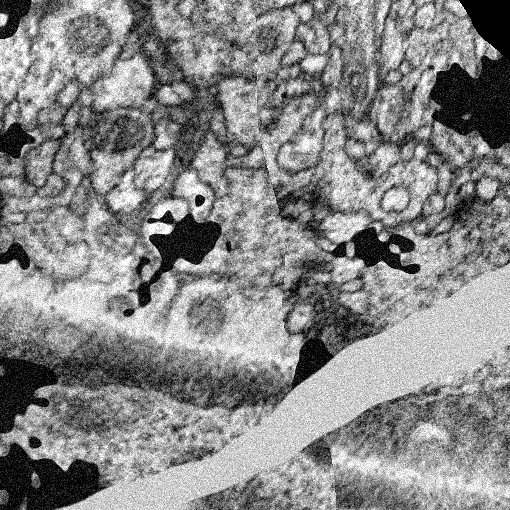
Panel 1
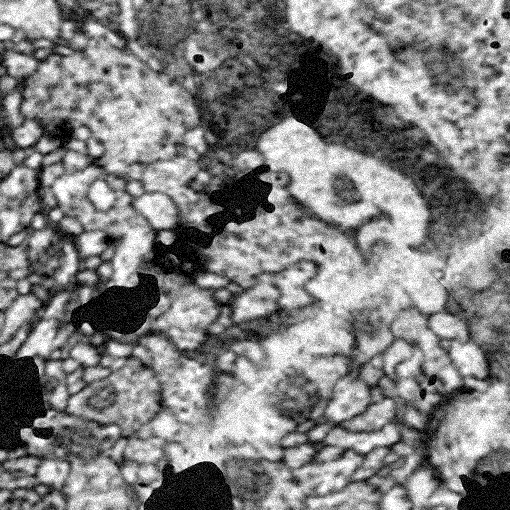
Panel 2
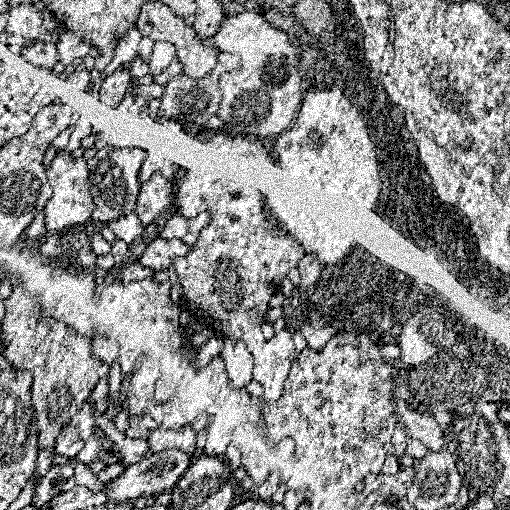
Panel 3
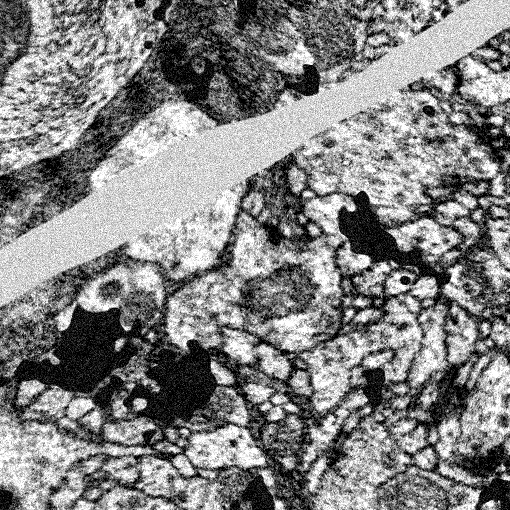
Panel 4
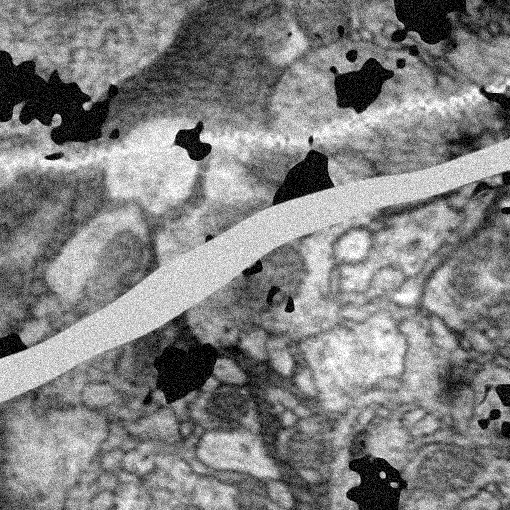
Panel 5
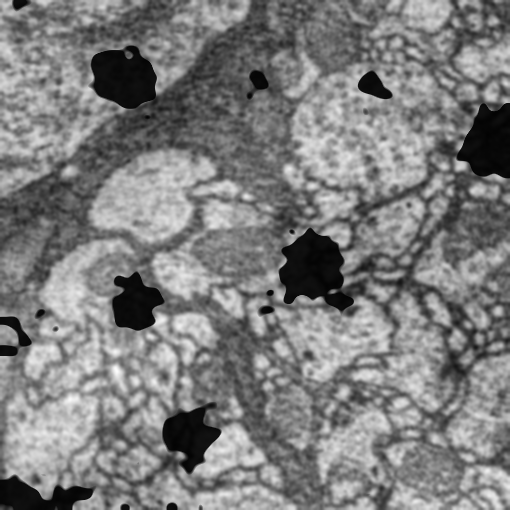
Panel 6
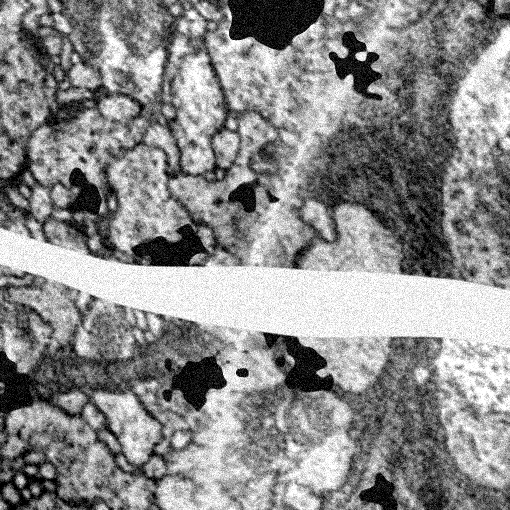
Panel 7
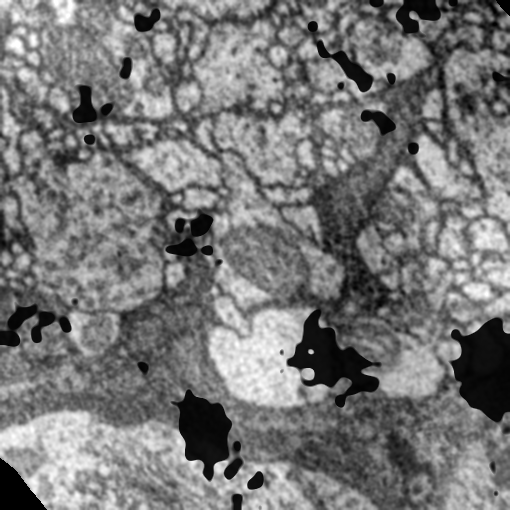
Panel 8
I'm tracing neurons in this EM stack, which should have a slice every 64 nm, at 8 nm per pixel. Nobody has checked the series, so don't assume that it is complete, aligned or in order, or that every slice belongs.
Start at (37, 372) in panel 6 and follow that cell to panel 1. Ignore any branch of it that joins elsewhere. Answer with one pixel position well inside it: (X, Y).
(0, 271)

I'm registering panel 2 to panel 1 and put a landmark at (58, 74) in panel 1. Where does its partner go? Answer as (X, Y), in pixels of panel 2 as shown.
(295, 473)

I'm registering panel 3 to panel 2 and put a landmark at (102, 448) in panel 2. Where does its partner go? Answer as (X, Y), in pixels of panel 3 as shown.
(8, 384)

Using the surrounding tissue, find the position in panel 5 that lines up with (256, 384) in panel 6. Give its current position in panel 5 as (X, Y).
(277, 414)

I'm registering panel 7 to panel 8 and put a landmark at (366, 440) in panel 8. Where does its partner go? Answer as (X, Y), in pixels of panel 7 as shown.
(397, 436)

